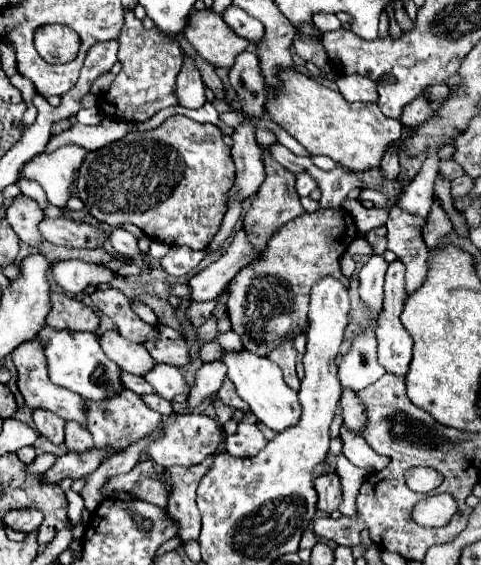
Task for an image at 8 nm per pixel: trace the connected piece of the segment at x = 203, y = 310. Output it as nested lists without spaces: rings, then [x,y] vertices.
[[[213,299],[213,301],[203,301],[203,303],[197,303],[197,301],[191,303],[187,315],[189,315],[189,319],[193,321],[195,327],[203,325],[203,323],[211,317],[211,311],[215,309],[215,303],[217,303],[217,299]]]

